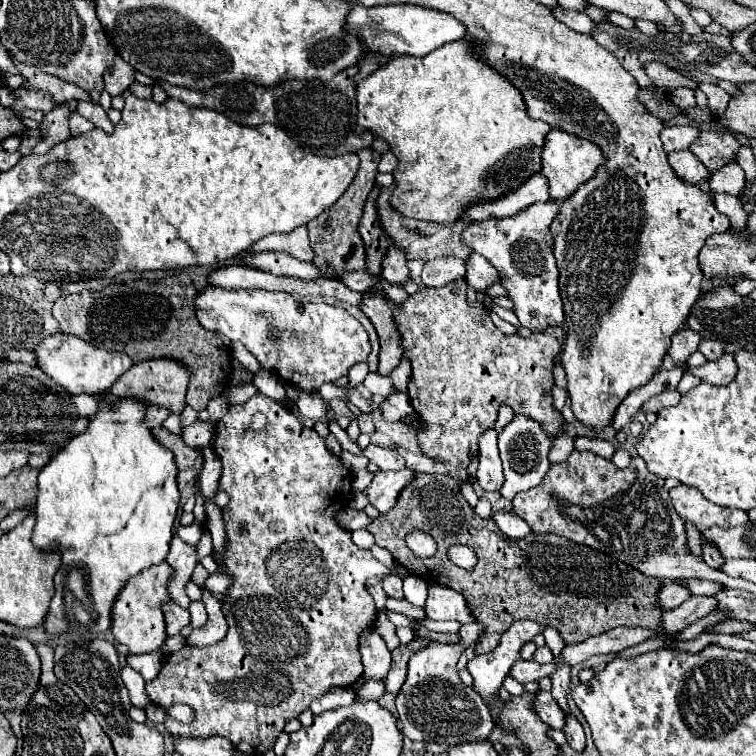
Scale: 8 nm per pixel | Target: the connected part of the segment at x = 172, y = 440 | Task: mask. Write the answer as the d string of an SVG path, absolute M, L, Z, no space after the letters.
M155 427L153 433L157 435L157 439L175 453L175 463L177 467L183 471L183 469L191 469L195 459L201 455L201 449L199 447L189 447L181 435L173 435L171 431L167 431L165 427Z

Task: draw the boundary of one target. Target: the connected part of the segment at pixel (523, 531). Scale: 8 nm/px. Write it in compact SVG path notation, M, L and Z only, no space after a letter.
M497 511L497 513L493 513L493 521L501 529L501 533L511 539L521 539L531 531L529 525L513 511Z

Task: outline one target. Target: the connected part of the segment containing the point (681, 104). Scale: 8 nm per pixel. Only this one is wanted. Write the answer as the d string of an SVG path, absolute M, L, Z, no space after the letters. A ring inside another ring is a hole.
M677 87L675 91L671 91L671 103L679 109L689 109L695 107L695 91L687 89L687 87Z

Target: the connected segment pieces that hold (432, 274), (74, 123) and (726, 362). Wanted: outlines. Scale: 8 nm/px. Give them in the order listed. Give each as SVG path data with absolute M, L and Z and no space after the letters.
M441 257L427 261L421 273L425 287L441 287L455 279L465 277L465 261L457 257Z
M77 111L71 115L69 125L71 125L71 135L81 135L81 133L85 133L85 131L91 131L91 129L93 129L93 125L91 125L85 117L81 117Z
M725 353L725 355L721 355L715 361L707 361L701 367L689 367L687 371L693 373L695 377L699 377L705 383L727 385L737 375L737 363L735 363L735 357L731 353Z

